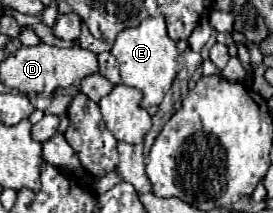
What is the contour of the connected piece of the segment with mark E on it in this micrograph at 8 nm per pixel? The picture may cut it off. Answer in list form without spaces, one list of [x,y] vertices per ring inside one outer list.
[[[164,16],[146,18],[136,28],[126,28],[116,36],[116,42],[112,46],[112,54],[116,56],[120,64],[120,76],[122,82],[128,86],[138,88],[144,98],[140,102],[142,108],[158,106],[164,98],[164,94],[170,90],[176,74],[183,67],[182,60],[176,42],[166,34],[166,20]]]

